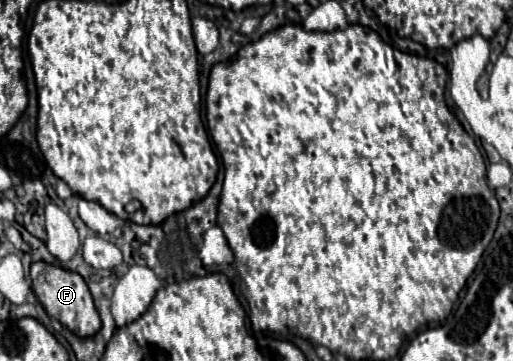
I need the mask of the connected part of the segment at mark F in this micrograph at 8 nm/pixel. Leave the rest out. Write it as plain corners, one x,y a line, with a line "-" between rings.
38,261
30,267
30,279
32,279
34,295
38,297
40,305
46,309
46,313
52,319
58,319
64,327
68,327
74,335
78,335
82,339
94,337
100,331
100,327
102,327
100,315
94,307
94,301
92,301
92,295
88,291
86,281
78,273
72,273
72,271
62,269
62,267
48,265
44,261

